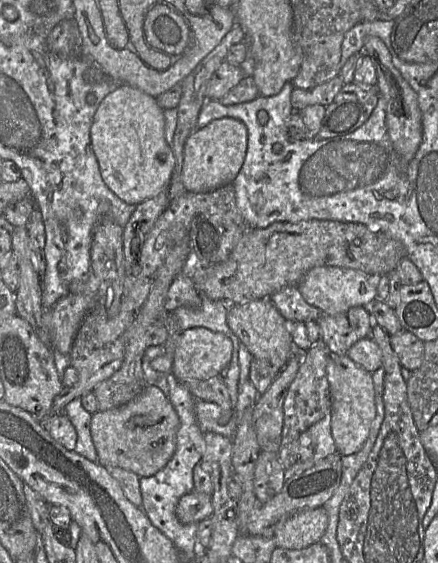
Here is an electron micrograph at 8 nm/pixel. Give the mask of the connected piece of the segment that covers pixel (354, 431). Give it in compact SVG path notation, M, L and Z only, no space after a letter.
M330 354L327 377L331 395L331 431L337 453L350 455L364 446L376 416L372 374L357 365L349 356Z

